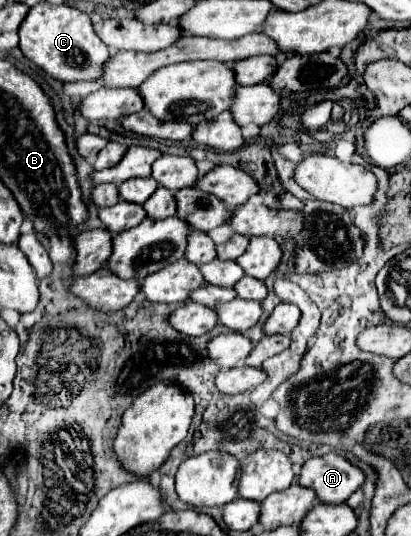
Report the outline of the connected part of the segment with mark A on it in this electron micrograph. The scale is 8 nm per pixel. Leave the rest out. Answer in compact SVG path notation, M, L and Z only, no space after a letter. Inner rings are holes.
M334 452L306 460L298 476L298 484L312 488L316 498L324 504L346 502L346 498L358 490L362 482L364 472Z

